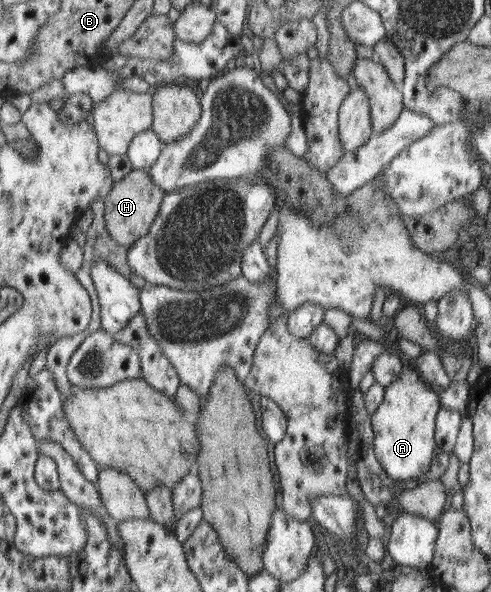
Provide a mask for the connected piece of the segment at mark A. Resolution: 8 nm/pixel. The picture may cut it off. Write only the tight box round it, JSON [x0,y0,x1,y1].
[371,359,439,482]

